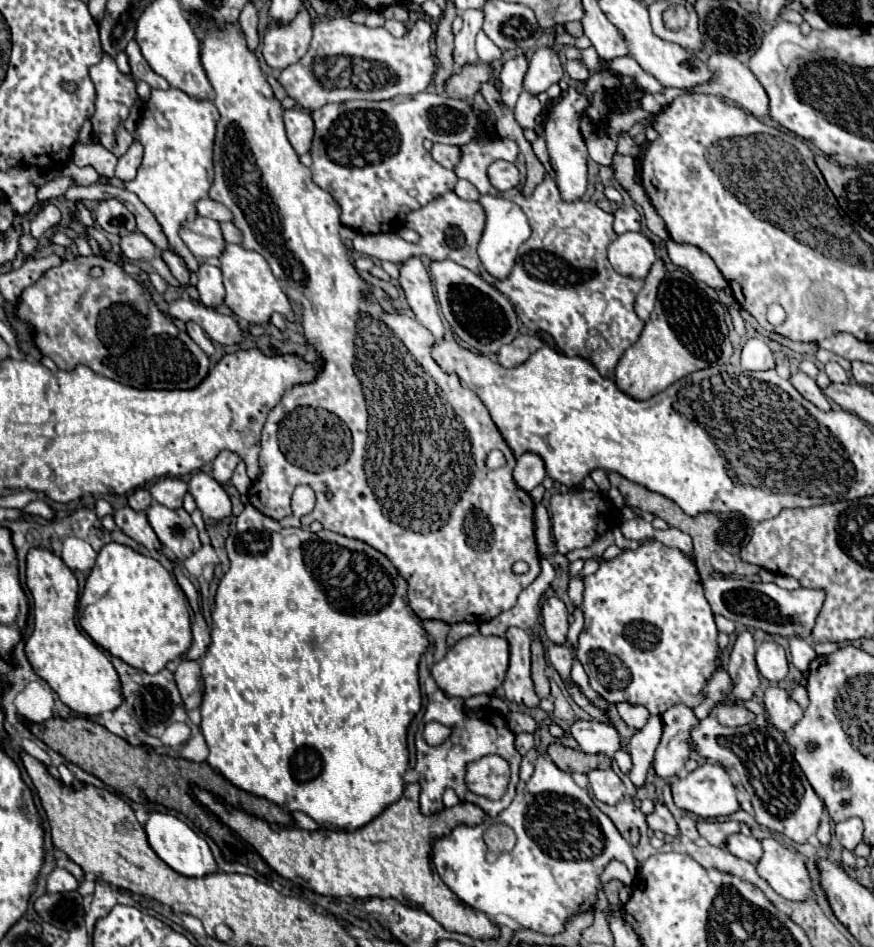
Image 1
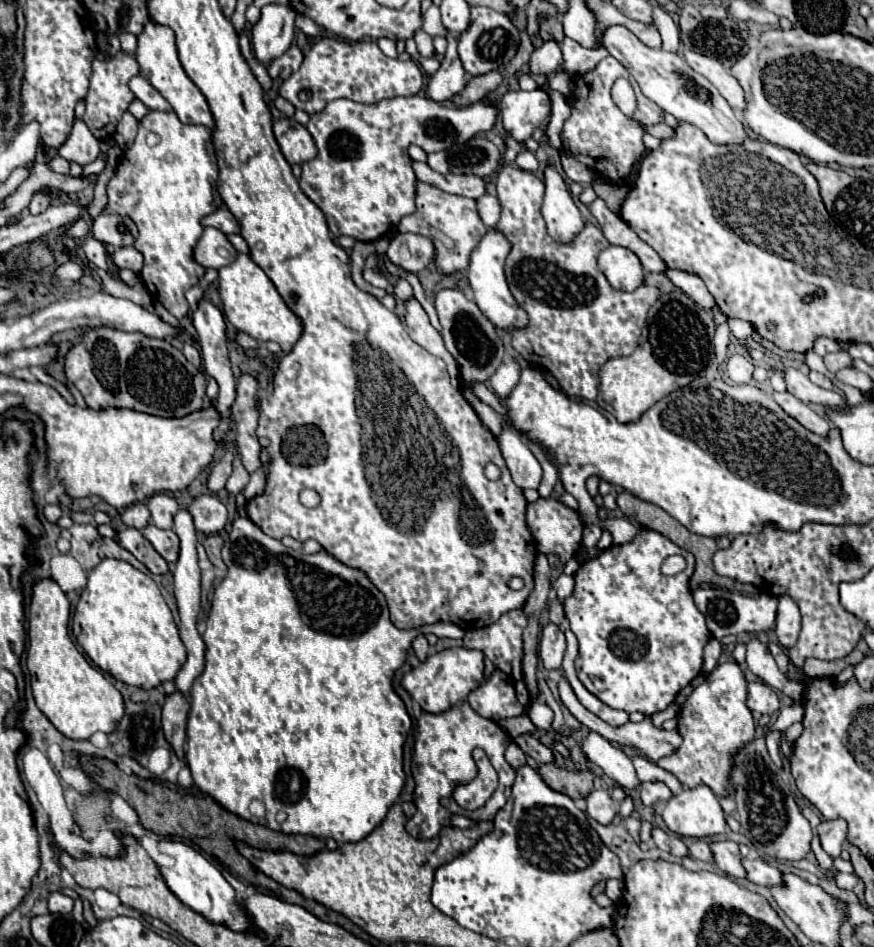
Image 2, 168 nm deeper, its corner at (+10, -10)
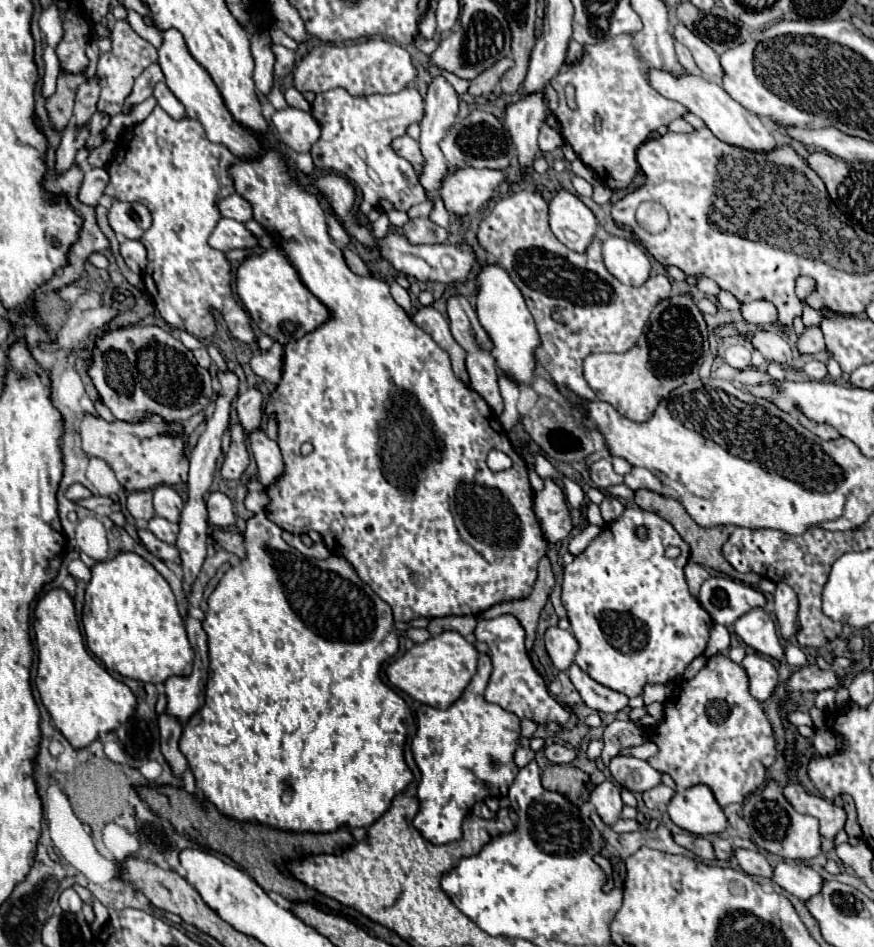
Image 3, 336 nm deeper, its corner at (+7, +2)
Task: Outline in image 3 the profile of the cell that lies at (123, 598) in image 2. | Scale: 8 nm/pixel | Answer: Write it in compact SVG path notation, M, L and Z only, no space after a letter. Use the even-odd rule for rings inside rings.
M119 553L111 561L95 563L91 573L93 577L87 583L85 591L83 625L85 625L87 647L93 651L93 655L101 659L101 663L109 671L117 671L123 677L131 677L143 683L159 685L173 675L179 677L189 675L193 669L193 649L187 641L185 623L179 615L177 601L169 583L155 571L155 567L137 553Z

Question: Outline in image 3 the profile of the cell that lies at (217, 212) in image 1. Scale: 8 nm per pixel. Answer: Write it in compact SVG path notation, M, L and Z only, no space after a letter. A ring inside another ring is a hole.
M233 193L225 199L221 199L219 211L223 217L231 217L231 219L241 221L241 223L247 223L249 219L253 219L253 207L239 193Z

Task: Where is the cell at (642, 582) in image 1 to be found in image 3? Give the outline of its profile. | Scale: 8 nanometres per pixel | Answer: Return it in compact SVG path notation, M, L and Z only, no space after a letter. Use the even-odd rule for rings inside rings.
M627 507L627 509L623 511L621 517L617 517L615 521L611 521L611 523L607 523L607 525L603 527L603 531L589 543L589 547L587 547L583 553L579 553L579 555L573 559L571 565L565 565L565 577L563 577L563 593L561 593L561 599L563 599L563 605L565 605L565 609L567 609L567 617L569 617L569 621L571 621L571 633L575 635L575 639L577 639L577 643L579 643L579 651L577 651L575 663L577 663L591 679L595 679L597 683L601 683L601 685L605 685L605 687L609 687L609 689L615 689L615 691L619 691L619 693L623 693L623 695L627 695L627 697L631 699L631 697L643 695L643 687L649 685L649 683L669 683L675 675L683 675L685 669L687 669L687 665L689 665L695 657L703 655L703 651L705 651L705 647L707 647L707 641L709 641L709 631L711 631L711 627L713 627L713 621L711 621L709 613L701 607L701 603L695 601L695 599L691 597L691 593L689 593L689 587L687 587L687 581L685 581L685 575L683 575L683 567L685 567L687 561L689 561L689 545L681 539L681 535L673 529L671 523L667 523L665 519L661 519L659 515L655 515L655 513L651 513L651 511L643 511L643 509L639 509L639 507ZM637 525L645 525L645 527L649 529L649 537L647 537L647 539L639 539L639 537L635 535L635 527L637 527ZM671 545L681 549L681 555L679 555L677 559L667 559L667 557L665 557L665 549L671 547Z

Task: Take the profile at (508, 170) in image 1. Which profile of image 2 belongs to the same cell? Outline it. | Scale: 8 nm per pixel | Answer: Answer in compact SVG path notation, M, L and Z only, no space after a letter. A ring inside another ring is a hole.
M412 161L412 167L416 171L416 177L424 183L430 183L446 193L454 193L454 195L462 195L462 197L470 197L470 199L478 199L482 195L486 195L486 179L478 177L478 175L440 175L436 171L432 171L426 163L416 163Z

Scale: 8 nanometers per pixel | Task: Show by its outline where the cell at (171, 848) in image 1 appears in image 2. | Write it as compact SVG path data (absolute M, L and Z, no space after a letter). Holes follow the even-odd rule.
M162 839L158 843L158 849L160 849L160 853L172 855L176 859L174 867L162 869L162 877L164 877L166 885L170 887L170 891L182 903L186 903L190 909L204 915L206 919L210 919L214 923L224 923L234 931L246 931L250 927L244 911L238 905L236 891L232 889L232 885L222 877L222 873L202 853L198 853L194 847L182 843L182 841L174 841L174 839Z

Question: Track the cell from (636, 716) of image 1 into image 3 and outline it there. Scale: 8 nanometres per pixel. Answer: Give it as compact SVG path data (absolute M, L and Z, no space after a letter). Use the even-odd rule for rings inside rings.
M579 665L569 667L569 677L575 689L581 693L583 701L587 707L595 711L605 711L605 713L617 713L627 707L627 697L623 693L617 693L597 681L593 681L585 671L579 669Z

